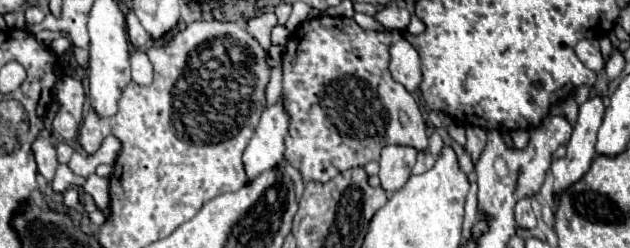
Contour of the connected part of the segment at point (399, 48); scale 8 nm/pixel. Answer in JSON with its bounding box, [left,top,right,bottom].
[390,36,422,92]

